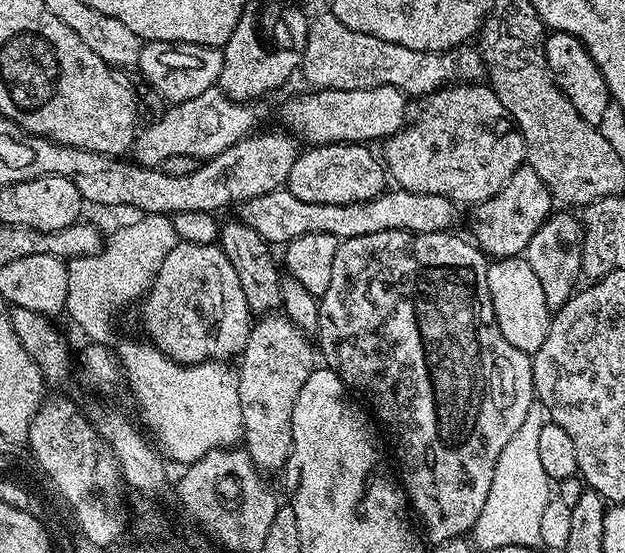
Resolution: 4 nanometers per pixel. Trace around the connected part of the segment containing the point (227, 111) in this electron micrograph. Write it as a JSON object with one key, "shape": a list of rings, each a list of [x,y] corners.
{"shape":[[[219,86],[206,89],[206,93],[198,93],[198,97],[190,101],[169,106],[162,121],[147,124],[137,134],[134,144],[135,162],[142,167],[160,169],[170,157],[210,160],[218,153],[230,149],[230,145],[245,138],[253,130],[252,109],[251,106],[235,103]]]}

